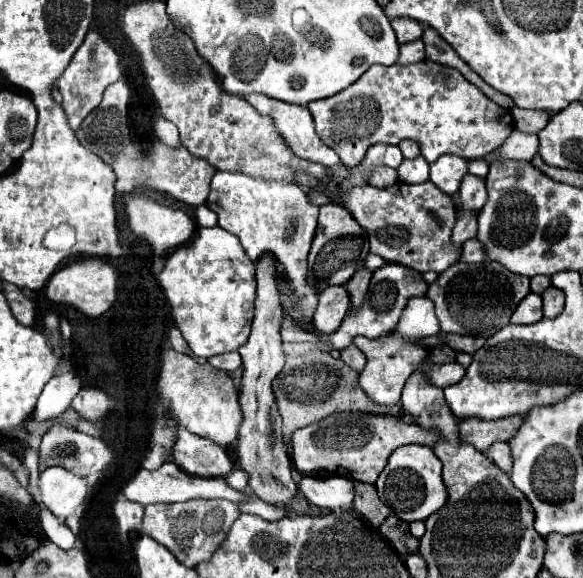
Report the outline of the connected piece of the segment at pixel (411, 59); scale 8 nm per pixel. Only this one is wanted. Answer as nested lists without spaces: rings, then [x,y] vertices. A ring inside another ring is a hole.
[[[418,39],[418,41],[412,41],[412,43],[400,45],[398,65],[412,65],[412,63],[422,61],[424,57],[426,57],[426,55],[424,55],[424,43]]]

